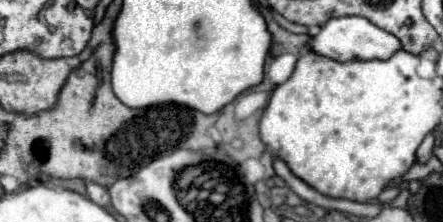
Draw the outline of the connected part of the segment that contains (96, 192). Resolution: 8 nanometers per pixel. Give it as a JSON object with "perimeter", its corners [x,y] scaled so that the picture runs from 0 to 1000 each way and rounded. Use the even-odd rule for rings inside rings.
{"perimeter":[[[201,820],[196,829],[196,883],[210,901],[210,910],[219,910],[219,919],[228,919],[228,928],[246,928],[246,865],[233,847],[233,838],[223,838],[223,829],[210,829],[210,820]]]}

